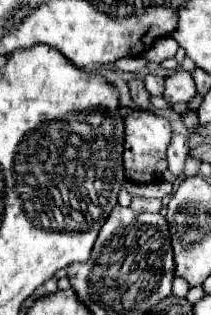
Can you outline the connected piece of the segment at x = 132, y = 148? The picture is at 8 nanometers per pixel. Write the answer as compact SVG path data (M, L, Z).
M133 111L125 117L125 175L133 183L153 183L163 177L167 171L167 147L171 143L171 125L165 117L159 117L151 111Z

